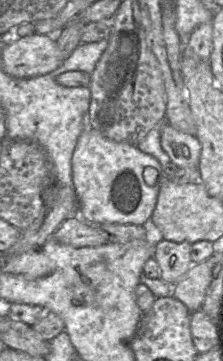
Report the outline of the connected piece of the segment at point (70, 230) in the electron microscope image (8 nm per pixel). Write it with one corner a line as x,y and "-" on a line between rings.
80,216
64,221
53,238
73,247
97,247
107,243
106,234
96,224
90,224

